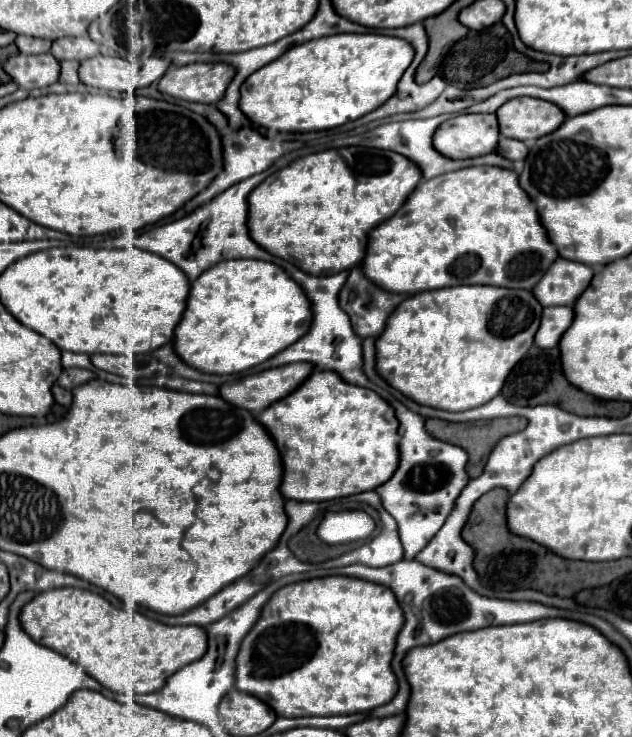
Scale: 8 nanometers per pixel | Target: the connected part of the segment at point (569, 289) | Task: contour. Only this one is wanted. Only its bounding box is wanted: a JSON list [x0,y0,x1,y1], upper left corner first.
[532,258,592,306]

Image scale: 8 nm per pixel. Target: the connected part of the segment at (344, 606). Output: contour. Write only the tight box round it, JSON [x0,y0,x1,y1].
[236,576,402,718]

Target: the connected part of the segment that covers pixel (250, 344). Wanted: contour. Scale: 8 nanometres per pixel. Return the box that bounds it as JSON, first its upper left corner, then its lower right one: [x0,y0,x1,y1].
[174,260,312,374]

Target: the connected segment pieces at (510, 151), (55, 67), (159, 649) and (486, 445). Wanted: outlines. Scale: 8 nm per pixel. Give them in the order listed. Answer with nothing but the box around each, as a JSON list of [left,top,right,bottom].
[[498,138,528,160],[4,52,60,90],[20,588,208,694],[426,418,526,478]]

